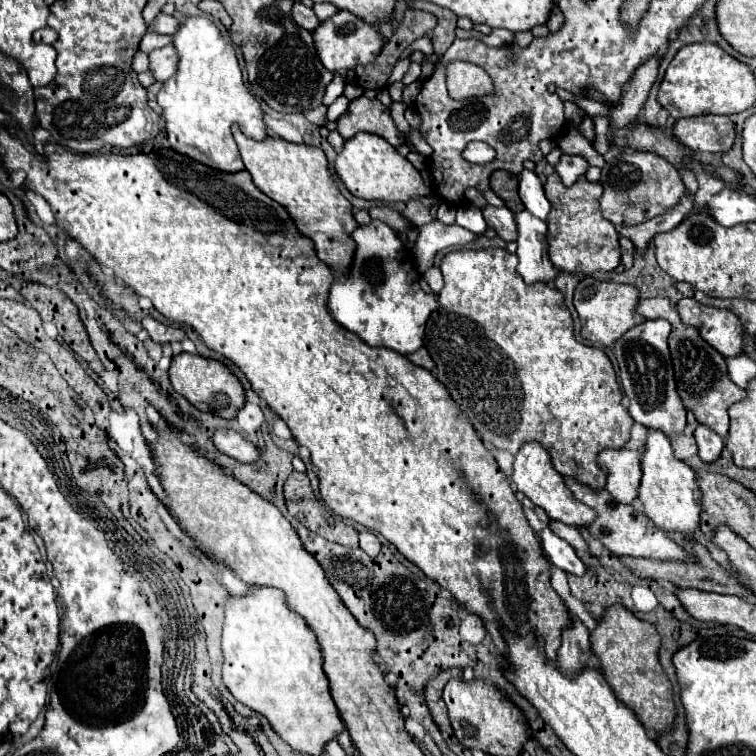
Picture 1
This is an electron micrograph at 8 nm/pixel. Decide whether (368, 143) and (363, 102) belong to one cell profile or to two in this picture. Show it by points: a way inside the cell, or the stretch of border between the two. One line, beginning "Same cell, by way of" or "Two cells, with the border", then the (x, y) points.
Two cells, with the border (346, 141), (356, 136), (359, 132), (370, 132), (371, 134), (378, 134), (397, 149)

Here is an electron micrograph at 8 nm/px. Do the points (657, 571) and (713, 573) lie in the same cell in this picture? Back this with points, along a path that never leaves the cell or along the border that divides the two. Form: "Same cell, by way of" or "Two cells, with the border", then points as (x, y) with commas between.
Same cell, by way of (663, 574)

